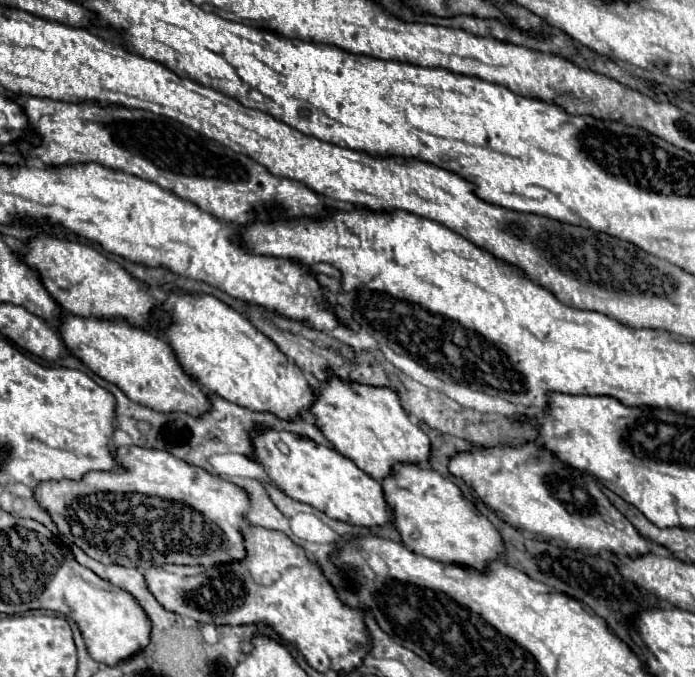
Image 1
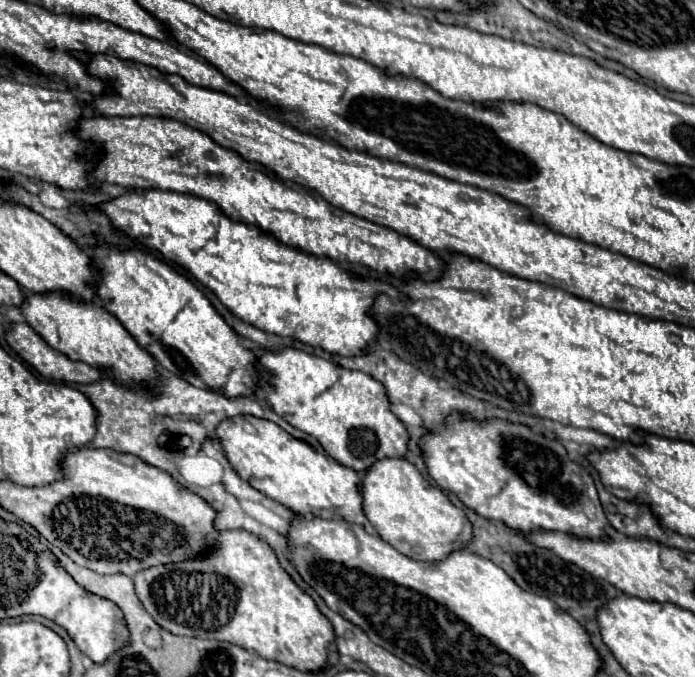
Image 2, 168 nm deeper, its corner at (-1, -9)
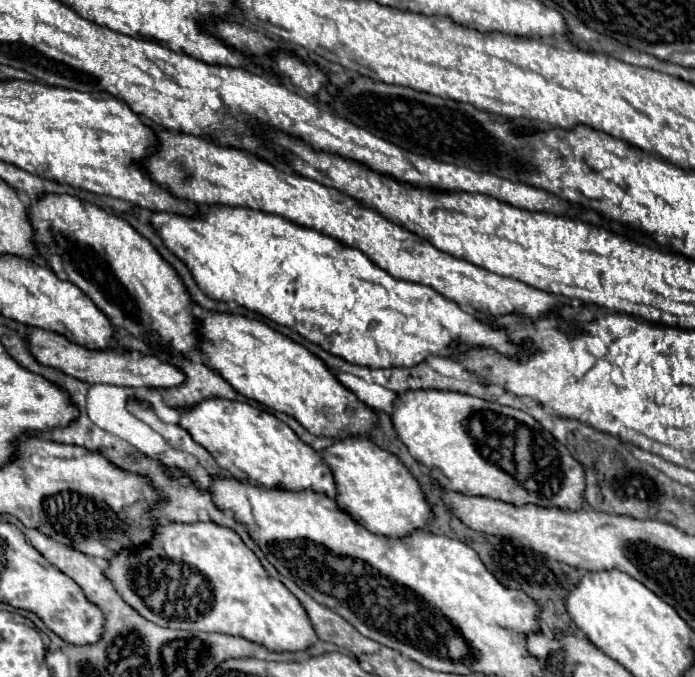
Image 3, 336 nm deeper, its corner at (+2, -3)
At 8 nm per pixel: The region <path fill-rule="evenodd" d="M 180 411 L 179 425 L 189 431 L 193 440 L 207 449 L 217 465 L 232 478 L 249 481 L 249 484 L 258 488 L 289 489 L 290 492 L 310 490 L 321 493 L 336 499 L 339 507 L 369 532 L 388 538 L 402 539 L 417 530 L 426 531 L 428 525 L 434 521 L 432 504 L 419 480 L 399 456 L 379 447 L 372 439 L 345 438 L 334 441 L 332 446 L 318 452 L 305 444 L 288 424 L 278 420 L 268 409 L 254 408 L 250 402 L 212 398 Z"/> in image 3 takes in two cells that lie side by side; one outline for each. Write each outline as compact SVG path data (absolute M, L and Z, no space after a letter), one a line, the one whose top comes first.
M212 398L180 411L179 425L209 451L230 477L249 481L258 488L289 489L290 492L310 490L337 498L333 471L323 460L322 452L305 444L288 424L278 420L268 409L254 408L246 401Z
M372 439L334 441L332 446L322 450L322 456L333 471L338 491L337 504L369 532L402 539L417 530L426 531L434 521L432 504L419 480L399 456L379 447Z

